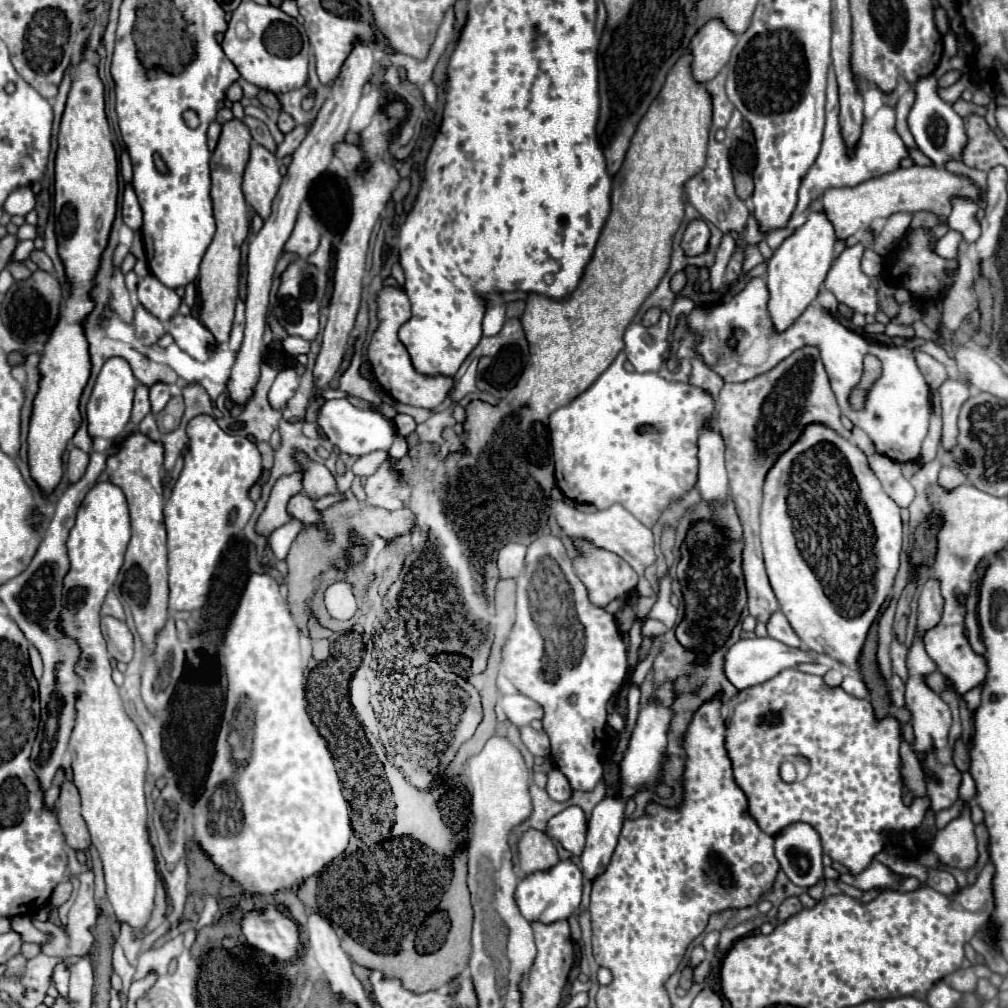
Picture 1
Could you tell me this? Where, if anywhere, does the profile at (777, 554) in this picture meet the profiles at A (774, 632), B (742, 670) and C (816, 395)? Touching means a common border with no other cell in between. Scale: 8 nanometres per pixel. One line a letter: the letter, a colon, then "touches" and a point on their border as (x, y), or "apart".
A: touches (792, 627)
B: touches (808, 650)
C: touches (762, 497)

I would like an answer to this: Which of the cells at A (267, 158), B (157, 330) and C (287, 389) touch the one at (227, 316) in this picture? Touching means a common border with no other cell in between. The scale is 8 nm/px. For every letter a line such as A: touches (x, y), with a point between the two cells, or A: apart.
A: touches (242, 178)
B: apart
C: apart

